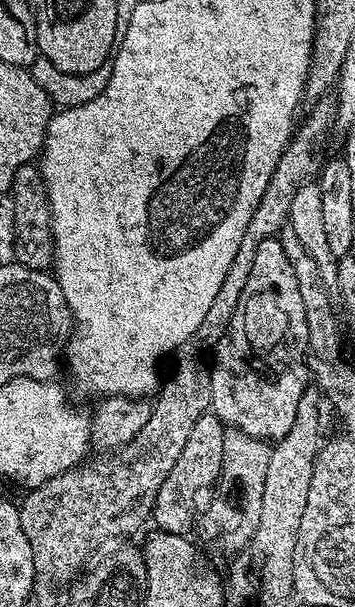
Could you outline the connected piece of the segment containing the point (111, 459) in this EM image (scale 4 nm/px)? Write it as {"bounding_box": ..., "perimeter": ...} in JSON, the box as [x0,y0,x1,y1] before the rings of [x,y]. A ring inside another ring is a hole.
{"bounding_box":[18,97,338,587],"perimeter":[[[323,97],[311,107],[314,108],[303,123],[301,120],[290,143],[282,150],[280,161],[276,161],[268,189],[264,189],[264,197],[260,197],[252,213],[252,221],[248,221],[240,249],[236,249],[236,257],[232,257],[228,277],[224,277],[224,285],[220,285],[216,301],[212,301],[204,321],[200,321],[198,334],[177,356],[179,359],[174,372],[167,379],[165,376],[156,395],[158,404],[153,404],[144,429],[140,429],[132,441],[113,453],[103,454],[106,455],[103,459],[95,463],[83,462],[70,471],[52,477],[52,481],[44,481],[44,485],[29,488],[23,494],[26,496],[20,502],[18,516],[24,537],[28,537],[28,545],[32,545],[34,585],[50,585],[48,579],[54,575],[52,585],[63,587],[62,583],[74,575],[74,567],[82,563],[82,555],[86,555],[86,551],[90,551],[102,535],[130,531],[130,527],[138,527],[138,523],[142,523],[142,515],[152,515],[156,493],[160,493],[164,477],[172,473],[172,465],[176,465],[176,457],[180,457],[196,421],[211,410],[208,353],[213,352],[230,328],[232,313],[240,301],[240,293],[244,293],[248,273],[252,273],[252,261],[256,261],[256,249],[260,241],[275,238],[289,224],[297,191],[317,180],[328,158],[326,146],[338,123],[338,105],[333,98]]]}

